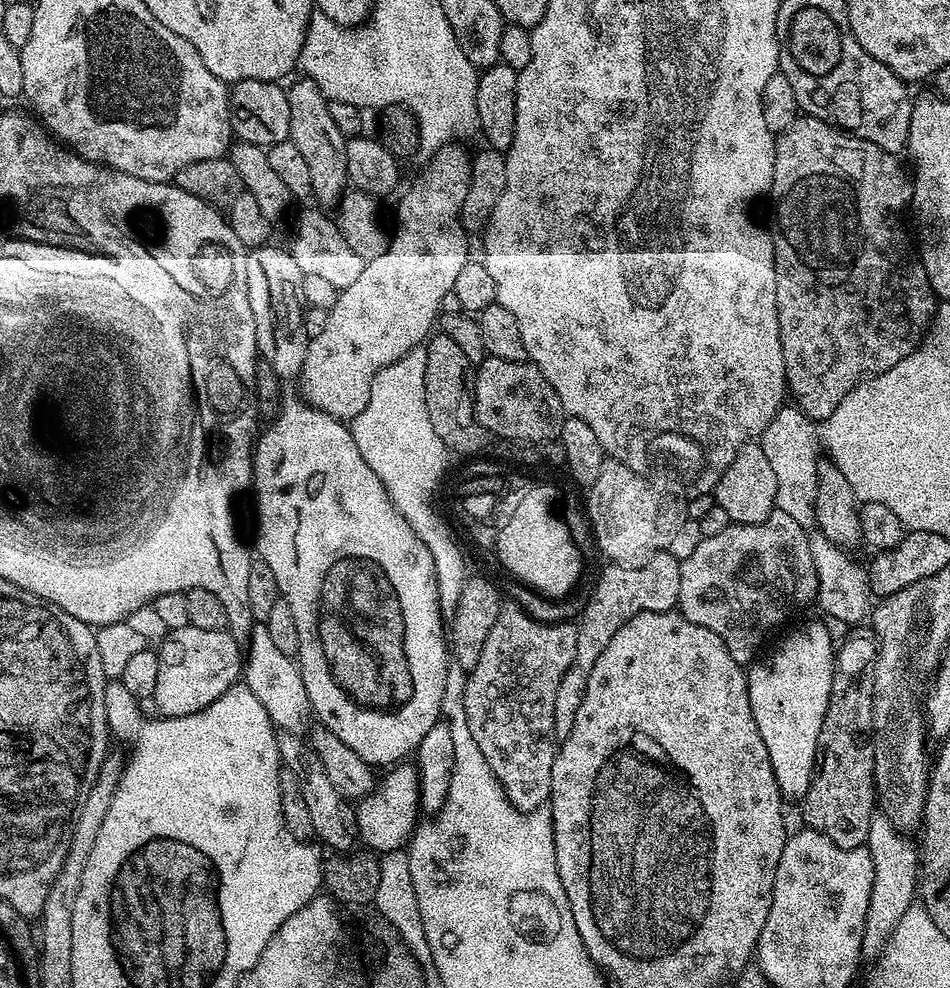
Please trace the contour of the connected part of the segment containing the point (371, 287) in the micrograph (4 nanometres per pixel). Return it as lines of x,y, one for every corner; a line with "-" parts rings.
460,146
431,153
432,161
420,177
399,193
396,233
391,233
388,249
378,258
364,261
357,280
339,289
322,334
308,341
299,391
312,407
336,420
350,422
362,414
376,375
433,335
442,298
452,292
458,273
468,264
470,237
460,223
460,211
466,190
470,190
472,162
469,153
456,147

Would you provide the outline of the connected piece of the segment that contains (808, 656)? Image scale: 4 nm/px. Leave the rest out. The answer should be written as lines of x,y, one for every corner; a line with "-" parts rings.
812,624
790,633
765,660
757,659
746,672
750,710
758,722
758,734
766,742
778,790
789,801
803,801
816,771
818,734
830,702
836,650
829,625

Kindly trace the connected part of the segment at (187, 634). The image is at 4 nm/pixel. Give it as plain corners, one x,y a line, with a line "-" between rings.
186,624
180,629
169,631
167,636
159,641
155,649
158,658
158,682
154,687
151,703
156,703
156,708
161,717
185,716
194,714
210,702
222,698
226,690
237,687
242,676
242,644
234,639
226,630
198,630
198,626

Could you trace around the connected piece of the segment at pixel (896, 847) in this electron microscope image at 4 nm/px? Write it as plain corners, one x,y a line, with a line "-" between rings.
873,815
866,845
870,858
874,858
874,886
870,890
870,910
866,910
866,926
862,934
865,957
879,957
898,918
902,918
918,896
918,848
904,836
907,835
892,824
889,816

